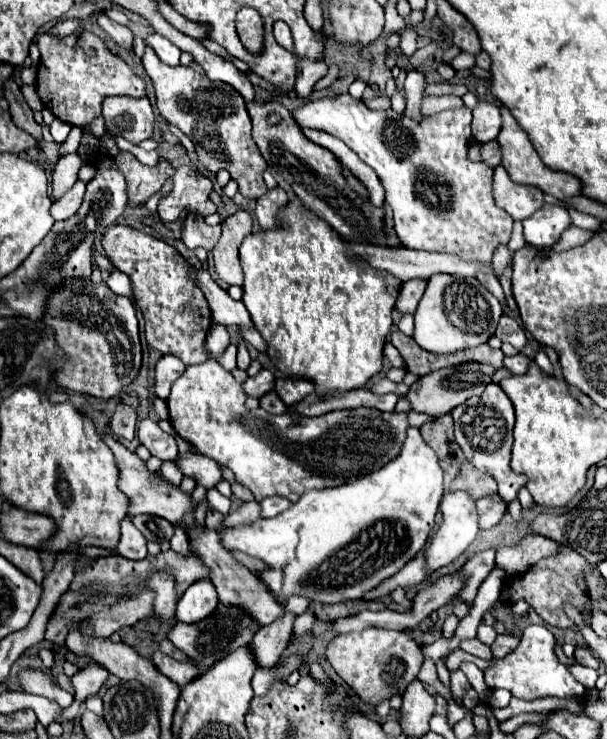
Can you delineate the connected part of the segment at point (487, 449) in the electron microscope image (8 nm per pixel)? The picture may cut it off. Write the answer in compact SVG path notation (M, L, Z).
M489 383L483 395L471 397L469 401L453 409L451 417L455 419L455 441L461 445L465 457L473 461L477 469L487 471L497 481L499 495L505 499L505 503L513 501L517 497L517 491L527 483L527 477L513 473L509 467L513 445L513 423L515 423L515 411L509 397L501 391L499 385Z

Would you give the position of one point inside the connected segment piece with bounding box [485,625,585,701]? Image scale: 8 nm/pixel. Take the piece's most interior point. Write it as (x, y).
(532, 671)

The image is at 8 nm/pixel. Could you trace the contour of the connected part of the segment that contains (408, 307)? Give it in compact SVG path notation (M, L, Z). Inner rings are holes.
M407 281L407 283L403 283L401 295L399 295L397 303L395 303L395 309L399 313L403 313L403 315L407 315L407 313L413 315L419 301L421 301L421 297L423 297L425 285L427 285L427 281Z

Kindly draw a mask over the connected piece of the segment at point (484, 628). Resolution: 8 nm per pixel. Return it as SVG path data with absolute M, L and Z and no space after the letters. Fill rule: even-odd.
M481 623L479 629L477 629L477 635L479 635L479 641L483 641L485 645L493 645L493 641L495 641L495 637L497 637L497 631L495 631L491 625Z

